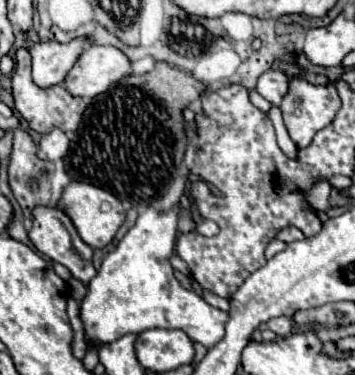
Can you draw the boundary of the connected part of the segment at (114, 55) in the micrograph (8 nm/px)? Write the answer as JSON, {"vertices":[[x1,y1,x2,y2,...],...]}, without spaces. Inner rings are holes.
{"vertices":[[89,46,81,52,75,66,65,78,65,88,71,96,95,98,113,82,129,74,127,56,113,46]]}

